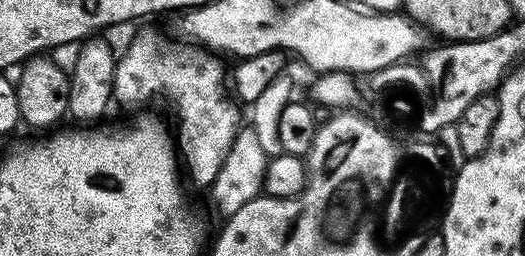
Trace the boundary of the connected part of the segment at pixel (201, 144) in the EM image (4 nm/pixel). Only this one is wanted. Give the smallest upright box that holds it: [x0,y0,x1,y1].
[112,29,241,191]

